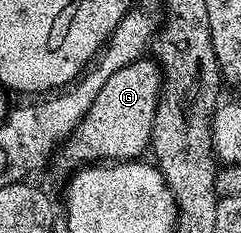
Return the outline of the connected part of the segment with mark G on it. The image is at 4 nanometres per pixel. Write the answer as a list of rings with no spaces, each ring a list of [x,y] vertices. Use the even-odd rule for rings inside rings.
[[[145,56],[118,68],[102,92],[94,98],[90,112],[78,124],[78,128],[59,147],[58,162],[67,172],[75,172],[89,164],[111,164],[127,162],[141,157],[149,149],[154,128],[154,116],[164,89],[164,75],[155,57]]]

